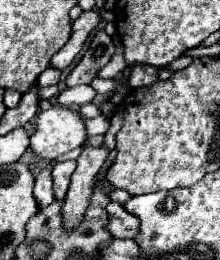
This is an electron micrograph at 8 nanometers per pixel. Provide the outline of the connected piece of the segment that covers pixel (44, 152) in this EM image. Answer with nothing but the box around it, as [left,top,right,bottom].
[30,106,86,160]

